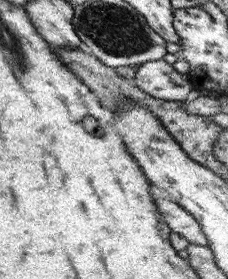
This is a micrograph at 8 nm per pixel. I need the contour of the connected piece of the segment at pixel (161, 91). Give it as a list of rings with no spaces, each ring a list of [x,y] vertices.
[[[162,59],[141,63],[131,82],[145,94],[164,101],[183,102],[192,89],[188,76],[175,72]]]

